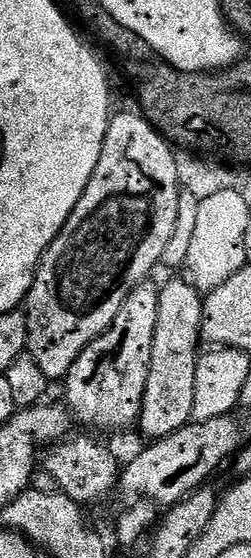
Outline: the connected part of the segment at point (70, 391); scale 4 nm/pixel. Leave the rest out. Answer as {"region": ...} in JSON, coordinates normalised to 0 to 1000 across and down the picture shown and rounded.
{"region":[[[598,500],[570,504],[502,530],[462,572],[446,572],[430,593],[398,599],[363,618],[343,618],[335,629],[319,629],[303,651],[287,651],[287,658],[267,665],[255,677],[267,719],[259,724],[303,754],[311,751],[375,769],[502,769],[546,756],[566,735],[574,694],[590,686],[590,658],[606,643],[606,608],[622,600],[633,513],[610,511],[606,505],[610,502]]]}

